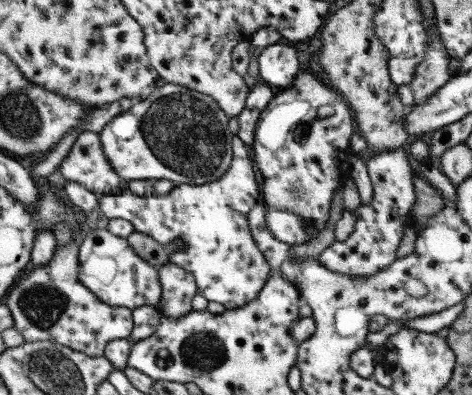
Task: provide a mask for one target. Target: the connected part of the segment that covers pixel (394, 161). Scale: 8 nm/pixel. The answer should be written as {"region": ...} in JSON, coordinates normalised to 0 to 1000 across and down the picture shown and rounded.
{"region":[[[850,370],[835,382],[794,387],[773,405],[790,463],[786,509],[763,516],[750,532],[756,557],[737,603],[731,610],[708,610],[676,646],[674,661],[693,684],[744,704],[780,704],[820,678],[841,653],[837,638],[854,603],[860,549],[871,544],[881,509],[873,408],[862,397],[860,372]]]}

